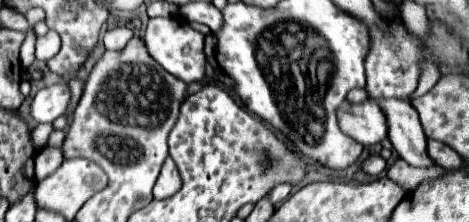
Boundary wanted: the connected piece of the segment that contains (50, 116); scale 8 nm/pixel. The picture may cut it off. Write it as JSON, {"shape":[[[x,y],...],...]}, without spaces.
{"shape":[[[53,84],[47,88],[41,88],[33,102],[31,102],[31,118],[37,124],[51,124],[55,118],[59,118],[69,104],[69,86],[67,84]]]}

